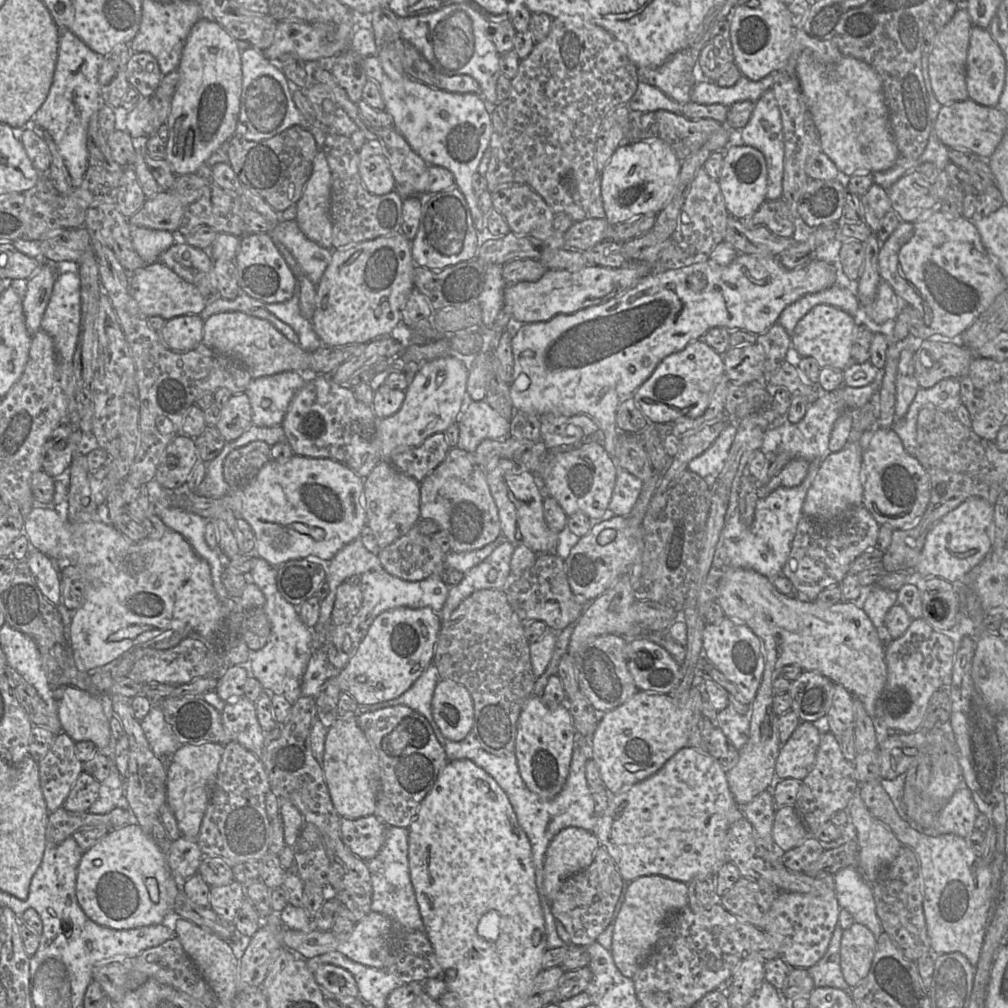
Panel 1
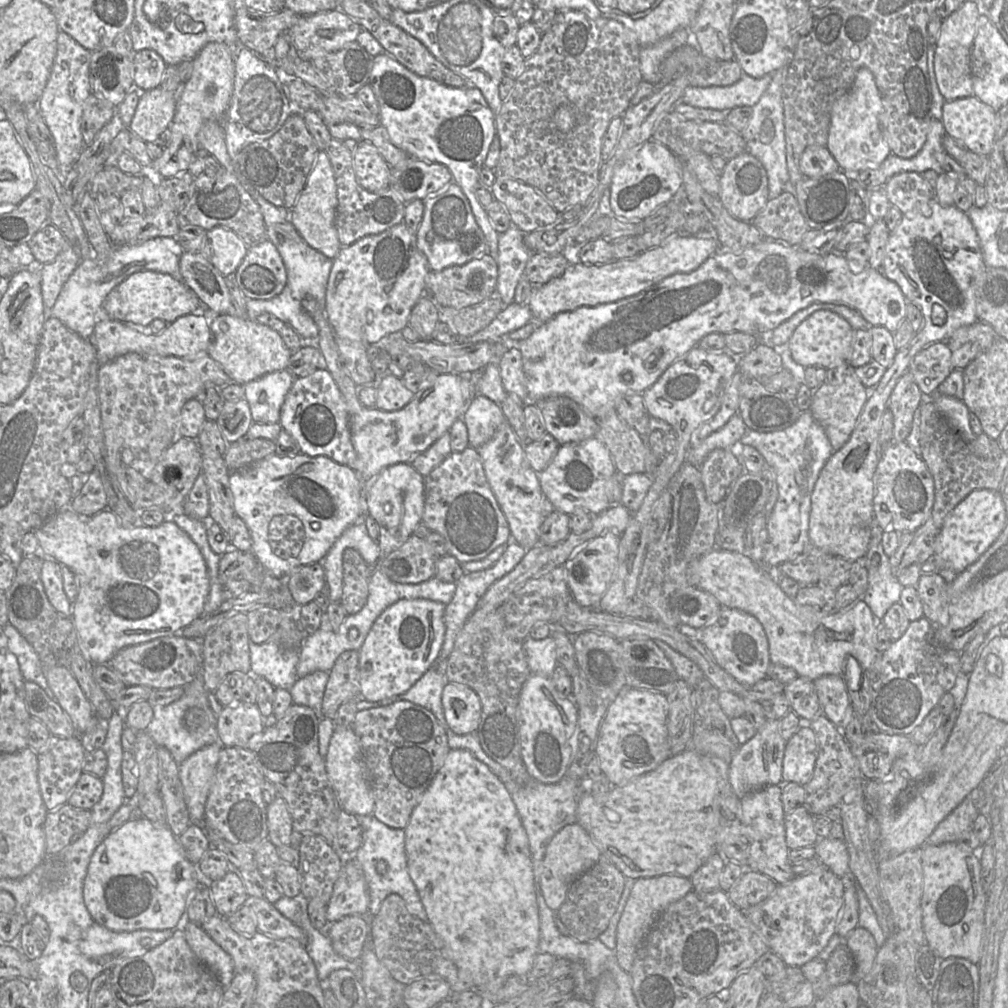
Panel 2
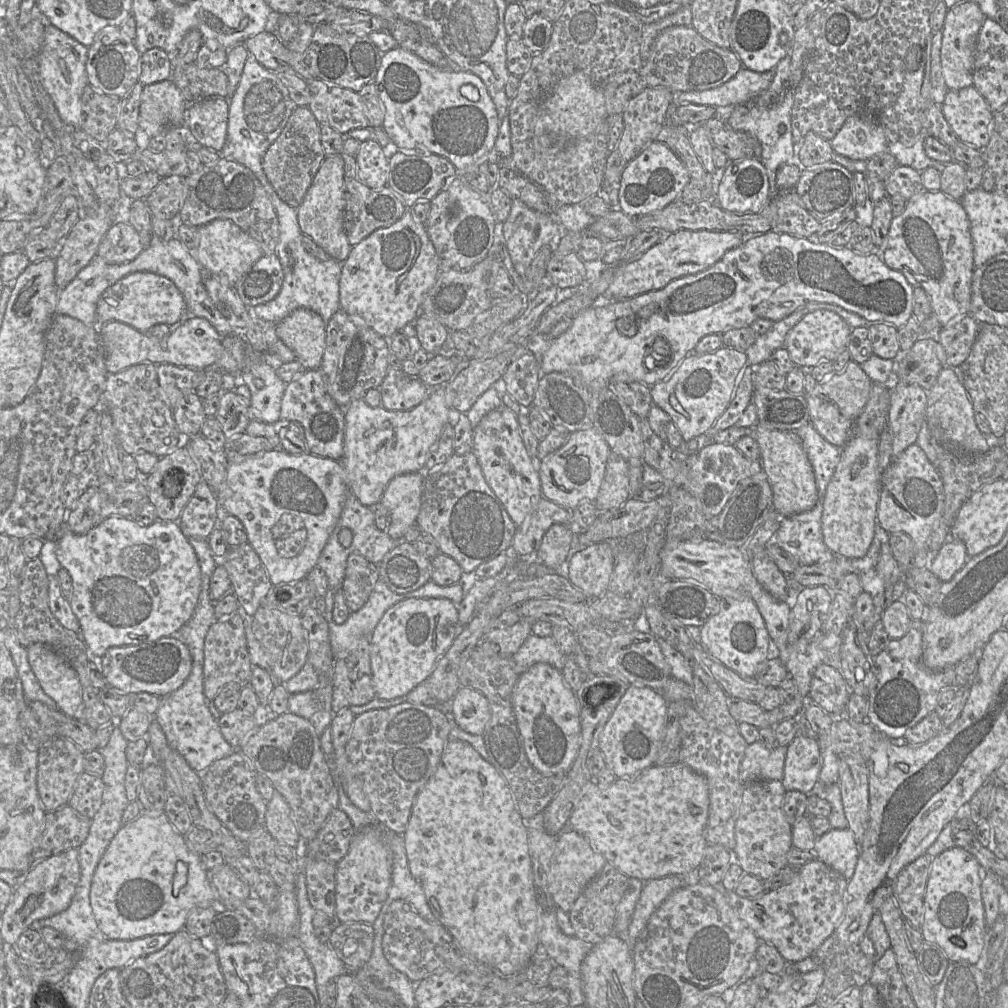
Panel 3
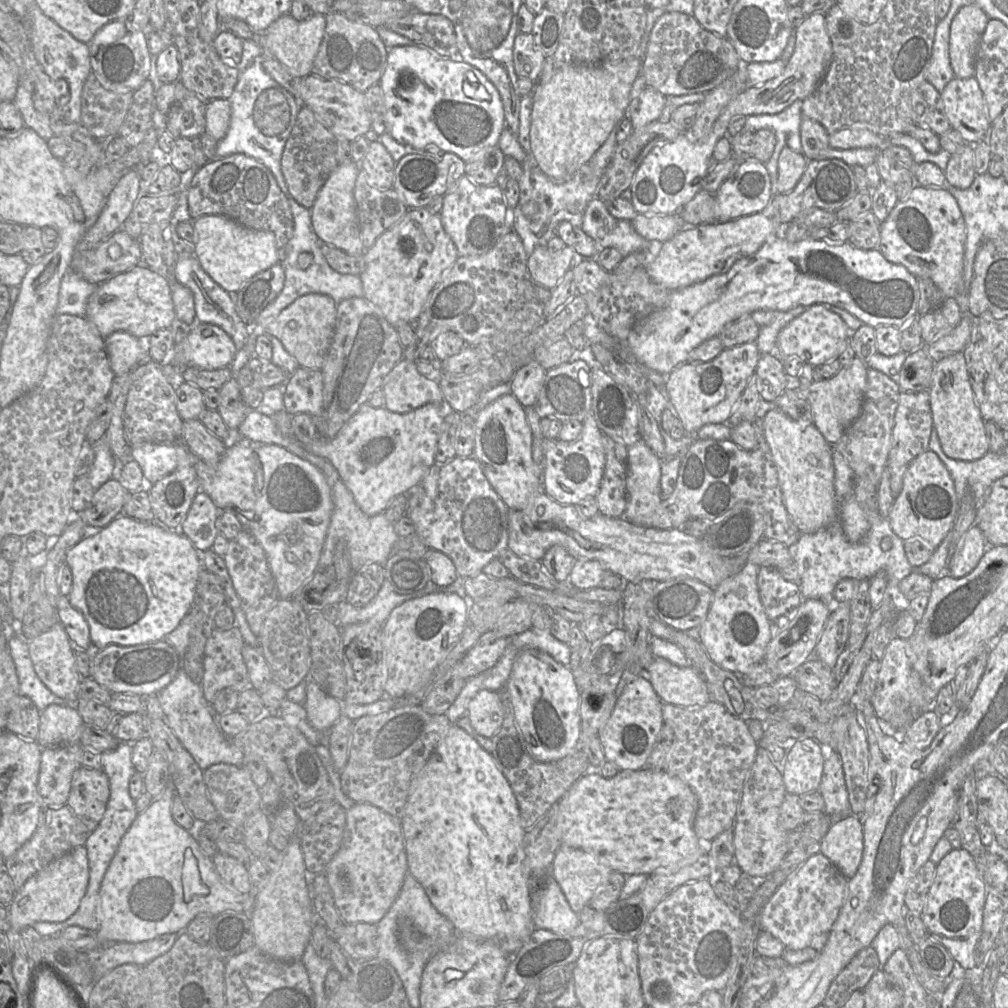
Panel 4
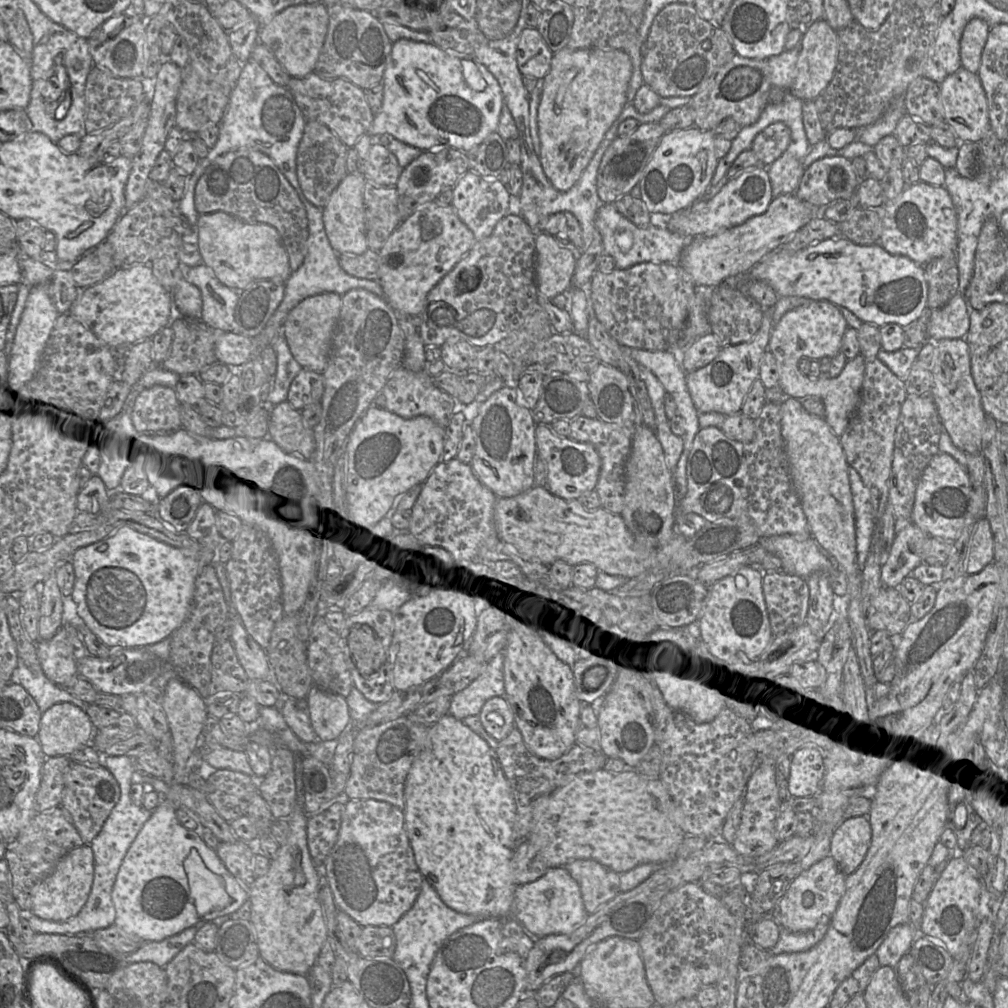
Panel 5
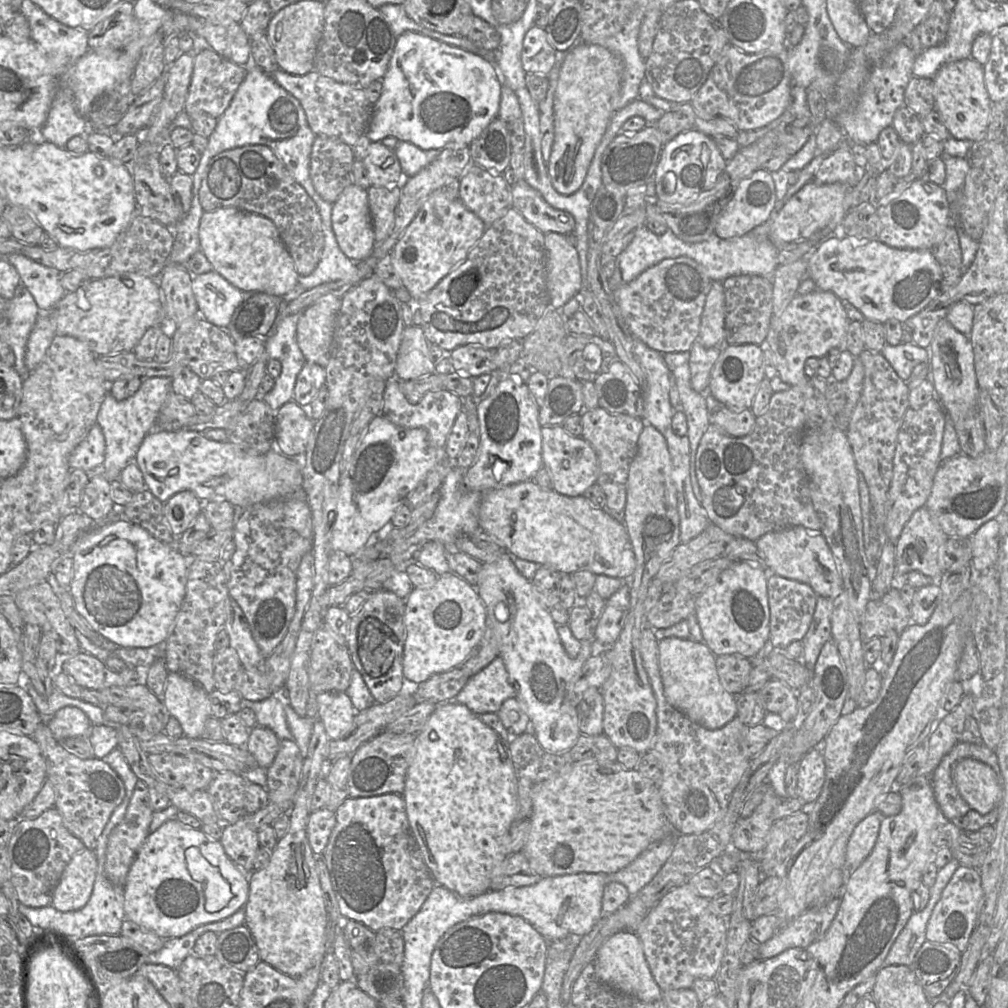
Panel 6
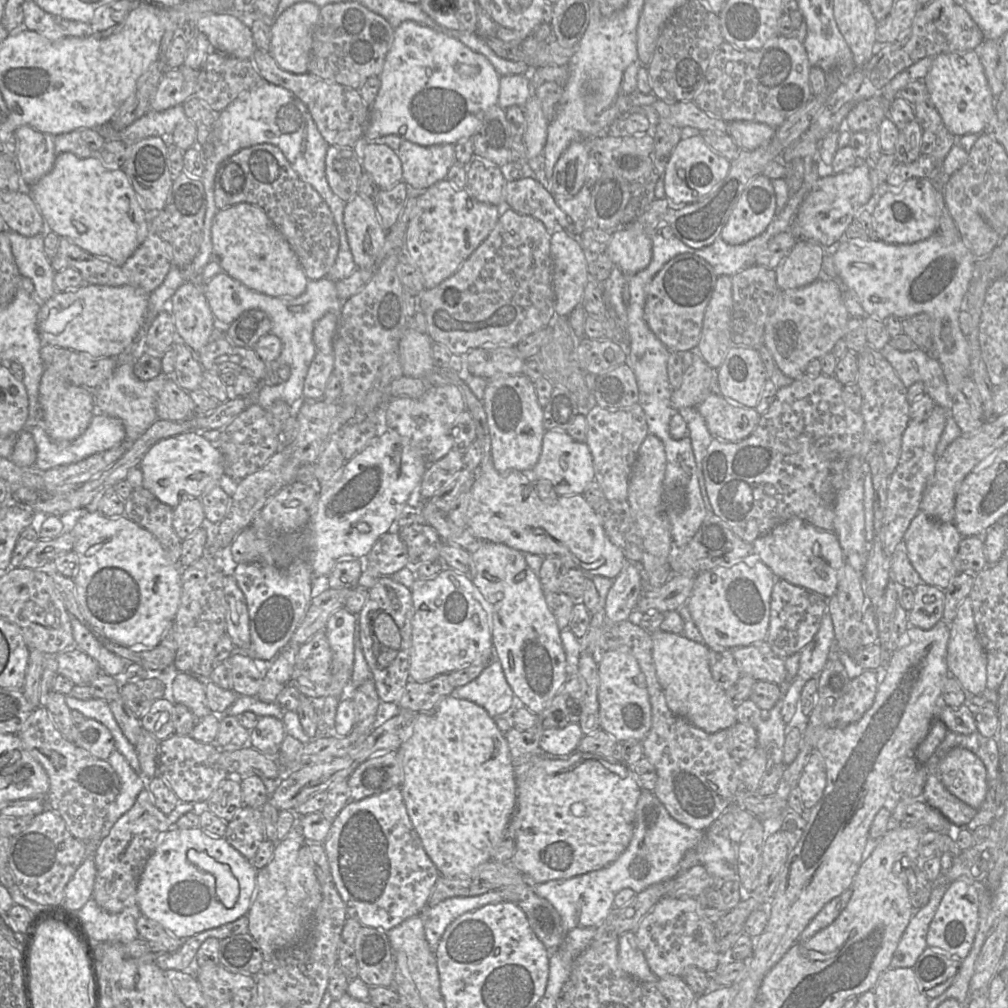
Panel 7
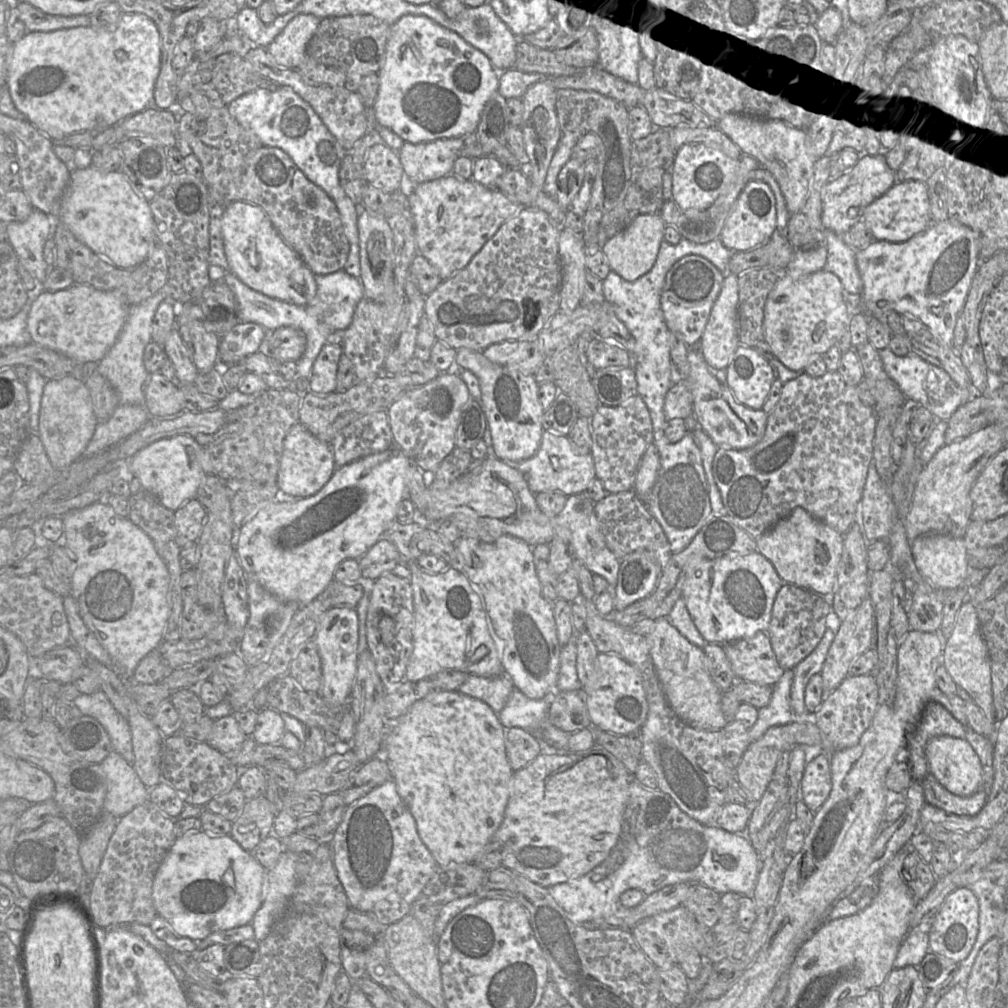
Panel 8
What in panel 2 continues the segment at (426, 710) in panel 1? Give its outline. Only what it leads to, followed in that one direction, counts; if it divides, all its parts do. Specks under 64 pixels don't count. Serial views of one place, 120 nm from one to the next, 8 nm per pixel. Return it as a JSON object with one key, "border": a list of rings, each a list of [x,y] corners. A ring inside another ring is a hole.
{"border":[[[437,658],[436,662],[404,694],[386,698],[379,702],[369,702],[358,698],[357,710],[387,706],[397,701],[410,701],[431,711],[442,728],[448,727],[446,726],[447,723],[442,705],[442,692],[448,683],[446,680],[446,666],[447,659]]]}

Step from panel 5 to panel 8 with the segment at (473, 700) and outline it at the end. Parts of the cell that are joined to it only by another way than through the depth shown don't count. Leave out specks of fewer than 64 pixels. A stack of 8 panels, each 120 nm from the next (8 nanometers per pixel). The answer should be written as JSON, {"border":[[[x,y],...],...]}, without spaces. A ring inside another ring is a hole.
{"border":[[[505,673],[494,677],[469,674],[458,691],[482,700],[488,704],[495,713],[499,714],[505,706],[513,688],[514,685],[511,679]]]}

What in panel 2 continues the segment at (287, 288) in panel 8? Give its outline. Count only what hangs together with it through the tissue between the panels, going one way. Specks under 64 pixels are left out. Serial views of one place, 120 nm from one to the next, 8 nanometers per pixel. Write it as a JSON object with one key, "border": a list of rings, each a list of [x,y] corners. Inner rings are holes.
{"border":[[[216,226],[207,230],[200,253],[226,277],[233,276],[247,250],[246,244],[234,231]]]}

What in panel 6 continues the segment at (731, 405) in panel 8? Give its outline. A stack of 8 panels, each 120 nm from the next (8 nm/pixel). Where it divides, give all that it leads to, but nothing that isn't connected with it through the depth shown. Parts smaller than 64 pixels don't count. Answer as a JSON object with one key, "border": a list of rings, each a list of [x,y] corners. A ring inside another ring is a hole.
{"border":[[[727,406],[713,411],[710,414],[710,423],[719,426],[728,435],[744,437],[754,428],[756,416],[750,409],[734,411]]]}

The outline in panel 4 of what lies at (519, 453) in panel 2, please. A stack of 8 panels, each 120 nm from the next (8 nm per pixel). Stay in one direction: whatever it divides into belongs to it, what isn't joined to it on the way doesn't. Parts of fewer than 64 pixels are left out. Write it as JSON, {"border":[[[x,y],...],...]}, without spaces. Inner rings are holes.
{"border":[[[511,393],[497,398],[475,416],[475,444],[472,456],[478,461],[490,485],[508,509],[525,508],[543,491],[537,466],[532,459],[532,439],[525,408]]]}

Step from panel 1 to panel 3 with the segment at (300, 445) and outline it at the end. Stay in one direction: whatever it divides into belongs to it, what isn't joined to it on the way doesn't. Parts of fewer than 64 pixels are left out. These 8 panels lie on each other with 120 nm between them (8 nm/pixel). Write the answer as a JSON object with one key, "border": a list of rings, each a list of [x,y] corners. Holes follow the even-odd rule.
{"border":[[[320,369],[306,370],[286,385],[281,405],[281,420],[299,422],[305,432],[309,452],[340,461],[344,453],[344,409],[330,397]]]}

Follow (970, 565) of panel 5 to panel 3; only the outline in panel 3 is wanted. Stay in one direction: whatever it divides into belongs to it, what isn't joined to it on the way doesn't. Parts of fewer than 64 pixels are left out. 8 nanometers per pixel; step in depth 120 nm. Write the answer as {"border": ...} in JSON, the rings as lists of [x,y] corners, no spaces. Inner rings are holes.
{"border":[[[948,539],[930,564],[930,570],[942,582],[947,582],[968,560],[965,544],[957,539]]]}

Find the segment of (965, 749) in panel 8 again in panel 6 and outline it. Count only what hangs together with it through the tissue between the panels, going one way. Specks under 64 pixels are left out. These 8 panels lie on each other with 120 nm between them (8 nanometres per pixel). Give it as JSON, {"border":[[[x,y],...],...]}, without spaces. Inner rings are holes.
{"border":[[[965,758],[952,769],[953,781],[970,808],[988,814],[1002,801],[1001,778],[984,762]]]}

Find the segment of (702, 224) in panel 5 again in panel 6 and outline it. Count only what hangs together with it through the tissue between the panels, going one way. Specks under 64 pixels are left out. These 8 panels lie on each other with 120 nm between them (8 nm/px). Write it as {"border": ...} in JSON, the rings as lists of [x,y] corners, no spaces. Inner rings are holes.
{"border":[[[764,168],[755,170],[738,184],[732,198],[719,216],[714,234],[722,239],[742,236],[766,221],[776,203],[775,185],[771,172]]]}

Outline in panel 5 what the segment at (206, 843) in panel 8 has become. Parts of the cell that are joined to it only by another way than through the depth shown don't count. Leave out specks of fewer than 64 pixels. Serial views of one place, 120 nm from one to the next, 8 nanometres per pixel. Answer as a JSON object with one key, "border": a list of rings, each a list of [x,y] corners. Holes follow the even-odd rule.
{"border":[[[163,799],[152,811],[128,849],[112,890],[116,912],[114,925],[144,942],[161,941],[192,926],[199,927],[205,922],[229,916],[248,900],[248,888],[227,870],[216,851],[208,847],[194,830],[180,824],[175,811],[175,805]]]}

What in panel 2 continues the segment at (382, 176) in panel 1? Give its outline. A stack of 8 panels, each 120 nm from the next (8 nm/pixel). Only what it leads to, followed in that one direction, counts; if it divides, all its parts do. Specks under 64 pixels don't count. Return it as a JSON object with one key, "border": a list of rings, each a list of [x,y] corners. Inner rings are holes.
{"border":[[[359,141],[353,167],[357,182],[365,190],[377,193],[390,187],[391,167],[372,143]]]}

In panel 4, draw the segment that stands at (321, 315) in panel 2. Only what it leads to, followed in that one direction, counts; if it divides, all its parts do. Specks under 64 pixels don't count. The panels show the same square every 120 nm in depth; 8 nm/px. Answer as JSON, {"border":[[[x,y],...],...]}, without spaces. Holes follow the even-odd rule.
{"border":[[[362,404],[332,439],[319,436],[304,449],[328,460],[351,492],[358,507],[368,516],[383,513],[390,501],[414,489],[435,464],[438,439],[445,410],[440,405],[426,404],[400,414],[384,407]]]}

